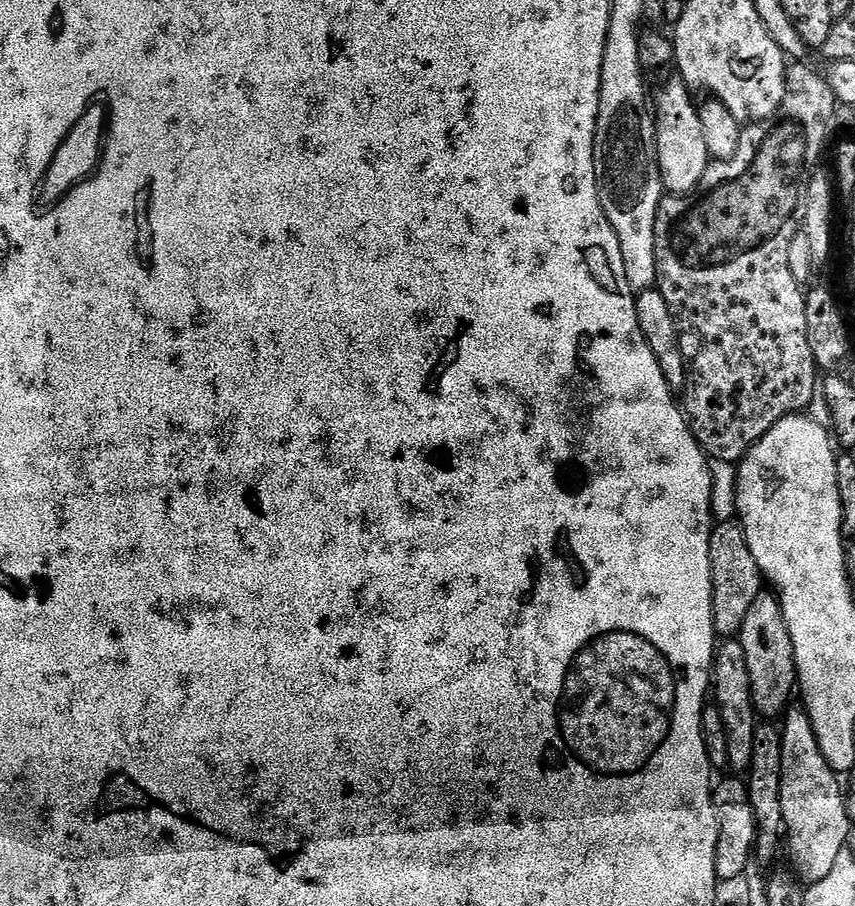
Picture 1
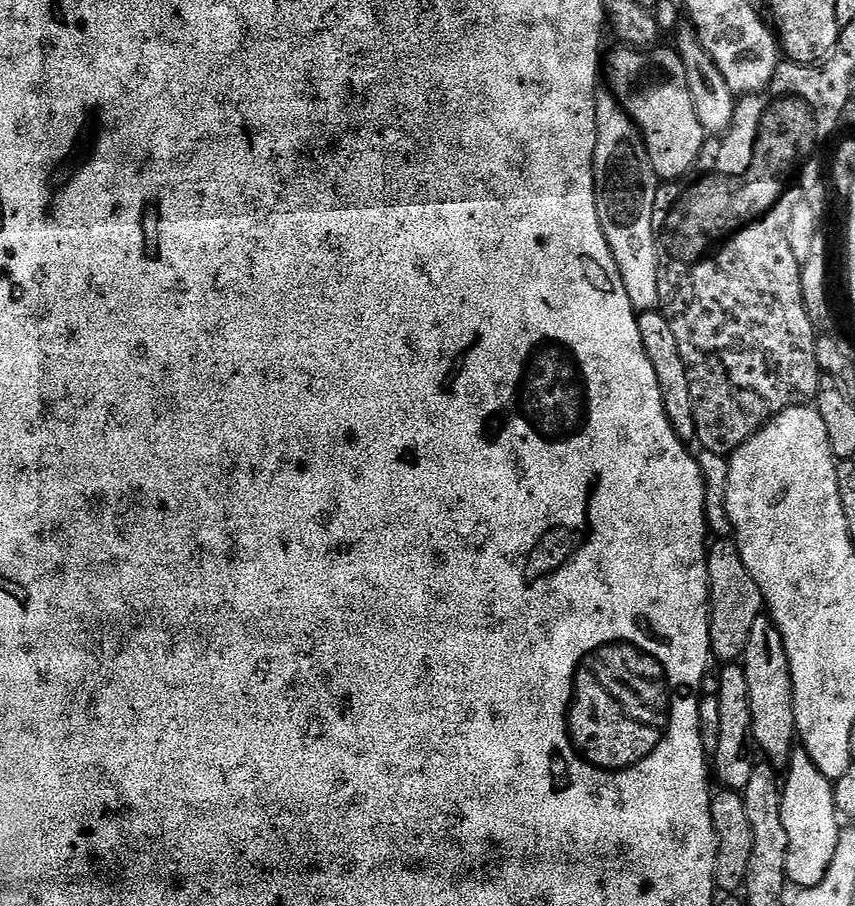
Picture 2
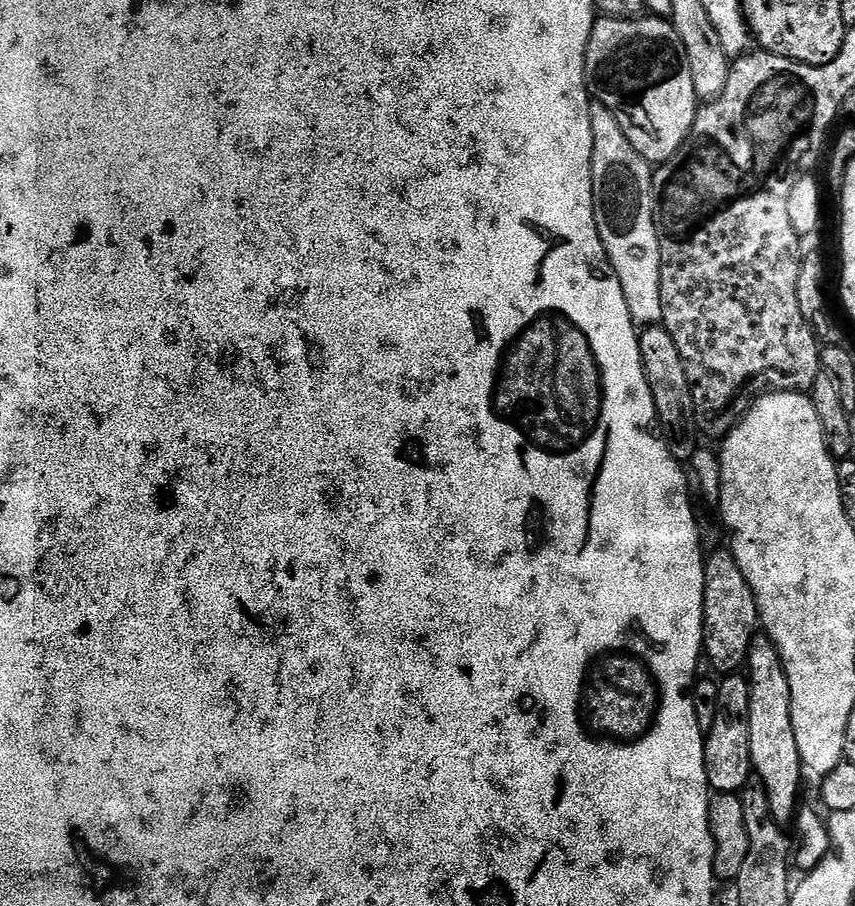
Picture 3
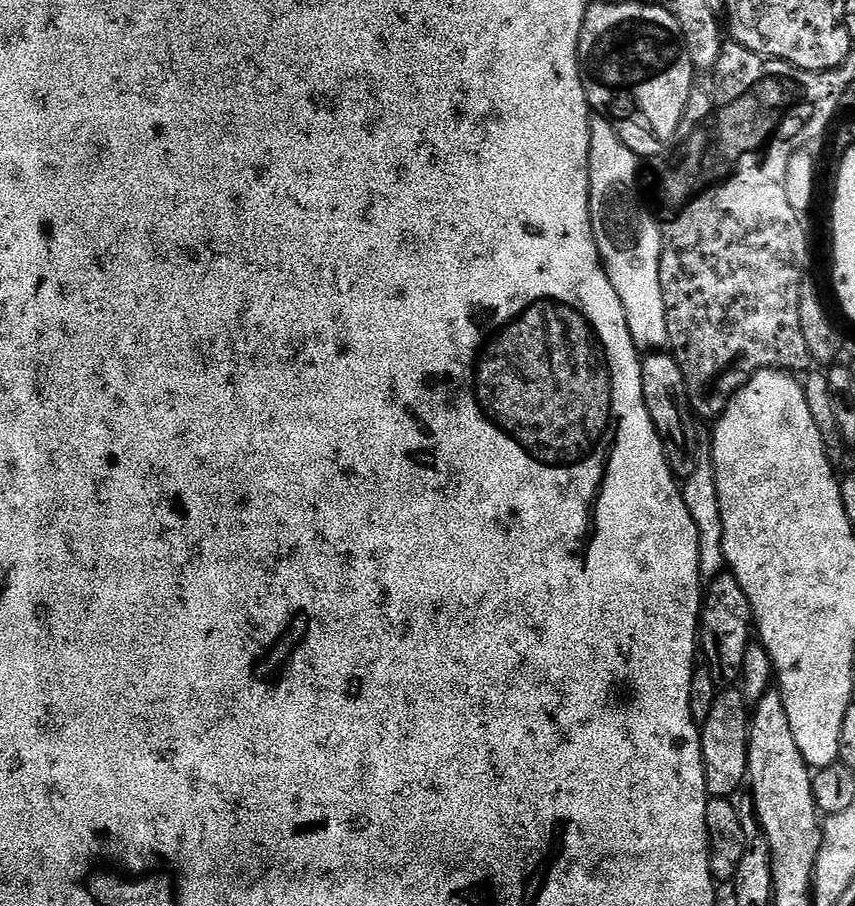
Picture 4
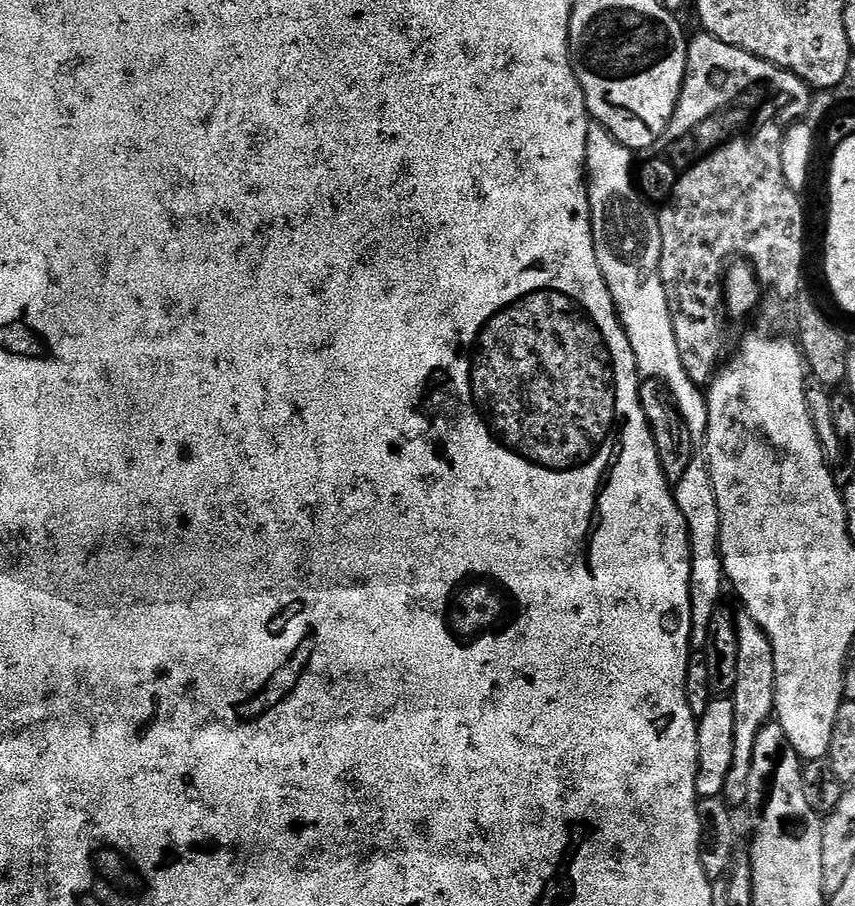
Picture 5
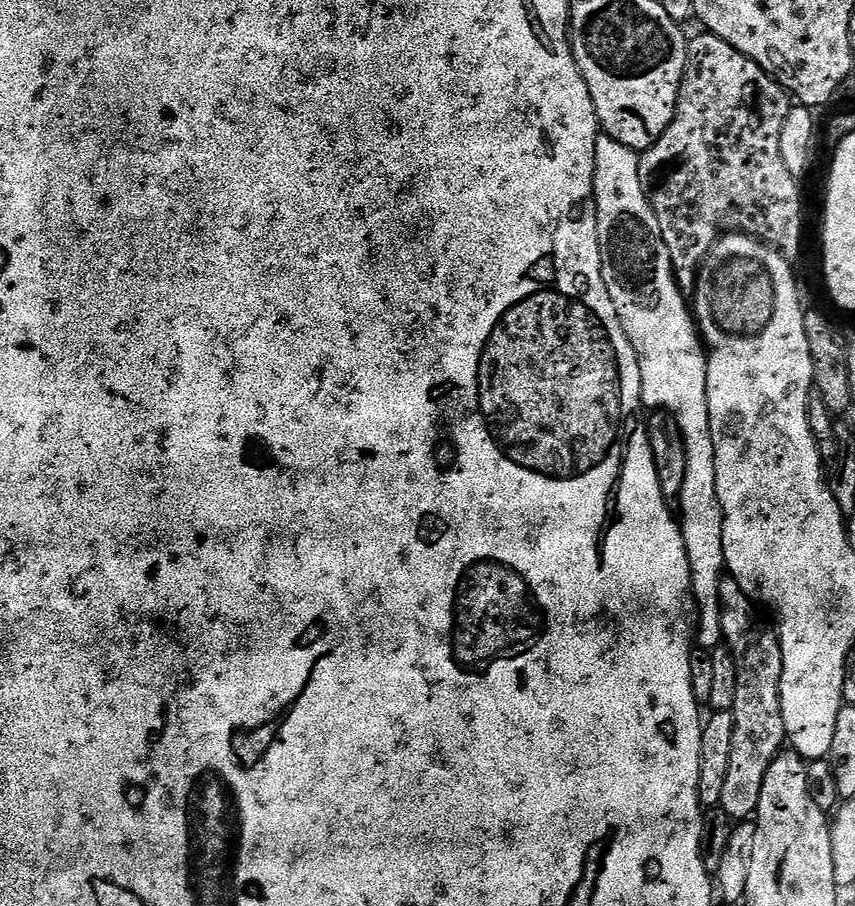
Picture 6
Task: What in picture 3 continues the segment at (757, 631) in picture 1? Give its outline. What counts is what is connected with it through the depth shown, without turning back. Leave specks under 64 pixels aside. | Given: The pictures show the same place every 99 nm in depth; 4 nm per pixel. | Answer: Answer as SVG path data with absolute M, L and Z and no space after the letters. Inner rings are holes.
M757 634L752 637L752 645L748 651L748 659L746 661L746 679L748 685L752 687L750 690L750 758L752 759L752 771L755 779L759 780L763 784L766 794L768 795L768 801L770 802L770 810L772 811L772 817L784 826L795 817L798 811L798 803L796 804L796 795L800 792L800 776L802 777L802 765L800 762L800 755L798 754L798 738L794 738L794 726L792 725L792 699L790 698L790 682L786 678L786 670L784 664L780 661L780 655L775 646L772 645L772 640L766 634Z

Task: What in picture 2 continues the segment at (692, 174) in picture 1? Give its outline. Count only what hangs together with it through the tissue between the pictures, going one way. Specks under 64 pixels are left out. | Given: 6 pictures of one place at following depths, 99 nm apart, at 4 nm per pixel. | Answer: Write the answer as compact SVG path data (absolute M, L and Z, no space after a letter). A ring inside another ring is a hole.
M672 46L617 47L606 56L607 87L639 127L657 177L664 182L679 181L691 172L706 139L698 114L694 114L694 98L690 98L686 66Z

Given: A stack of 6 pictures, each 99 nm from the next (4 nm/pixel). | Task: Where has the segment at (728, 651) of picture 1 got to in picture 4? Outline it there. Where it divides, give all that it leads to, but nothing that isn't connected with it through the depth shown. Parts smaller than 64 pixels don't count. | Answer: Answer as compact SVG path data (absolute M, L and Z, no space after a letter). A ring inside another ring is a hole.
M724 690L717 695L710 718L700 728L700 745L704 755L704 773L708 795L712 798L732 798L748 779L748 729L750 708L739 690Z

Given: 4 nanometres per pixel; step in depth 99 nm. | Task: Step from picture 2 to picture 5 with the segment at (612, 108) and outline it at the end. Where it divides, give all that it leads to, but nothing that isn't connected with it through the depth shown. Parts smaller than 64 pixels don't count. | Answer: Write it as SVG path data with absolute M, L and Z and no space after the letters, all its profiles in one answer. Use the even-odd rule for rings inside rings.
M592 122L588 126L588 137L586 138L586 179L588 181L588 201L590 202L590 214L592 215L592 237L594 238L594 250L598 258L598 266L602 270L602 278L606 282L606 286L612 295L612 301L616 307L616 315L620 317L620 325L624 328L624 333L628 336L630 346L634 350L634 358L636 359L636 371L641 377L649 380L659 380L661 385L674 397L676 406L679 408L682 418L686 422L686 426L690 430L693 441L700 442L707 437L708 434L708 402L705 393L702 391L701 385L695 384L690 378L690 374L686 370L686 366L682 364L682 354L678 352L678 338L674 336L674 326L670 318L670 306L666 298L666 290L662 286L662 278L660 277L660 263L662 262L662 234L658 230L658 222L656 221L656 213L650 207L647 200L644 199L637 181L634 179L634 164L632 168L633 149L627 148L626 145L620 144L610 135L602 125Z

